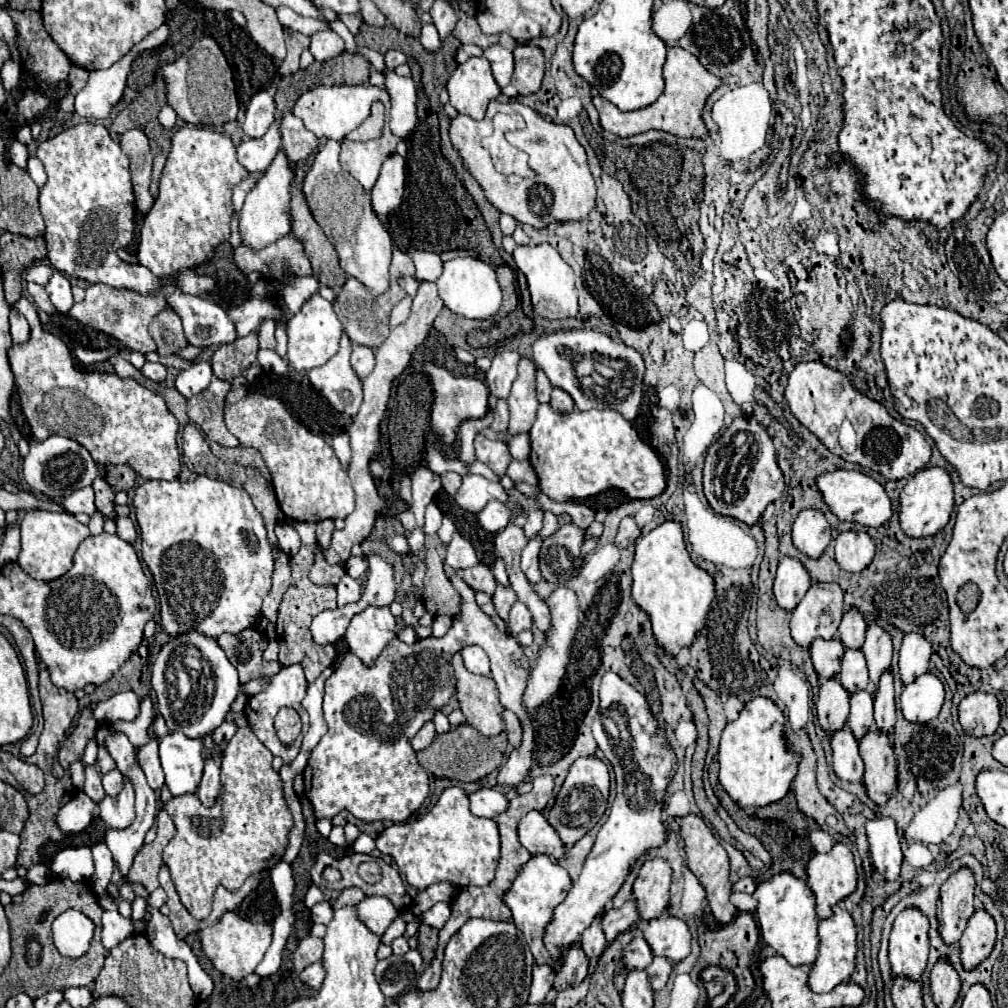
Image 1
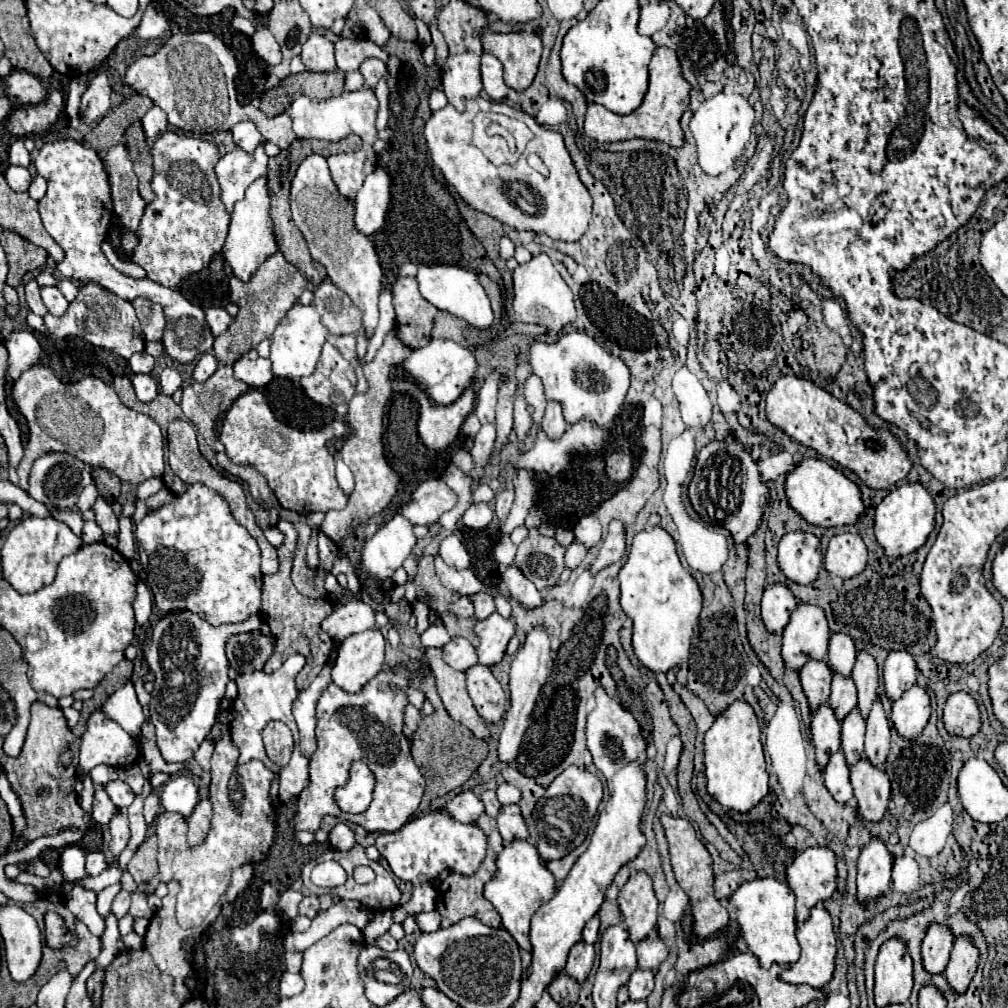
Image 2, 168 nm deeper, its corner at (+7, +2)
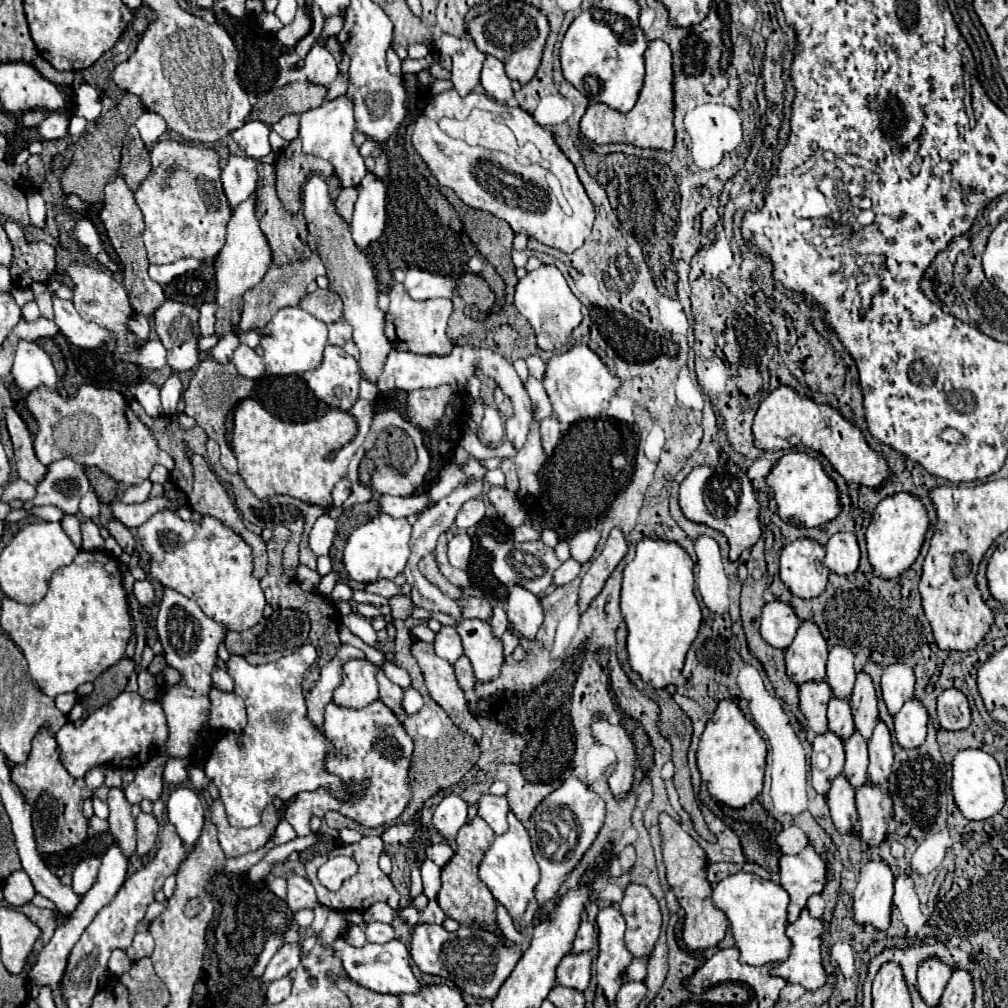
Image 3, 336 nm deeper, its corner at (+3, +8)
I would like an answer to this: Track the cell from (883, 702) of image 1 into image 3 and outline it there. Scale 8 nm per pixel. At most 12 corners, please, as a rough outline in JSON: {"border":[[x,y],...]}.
{"border":[[878,719],[868,741],[868,777],[880,785],[892,767],[892,737]]}

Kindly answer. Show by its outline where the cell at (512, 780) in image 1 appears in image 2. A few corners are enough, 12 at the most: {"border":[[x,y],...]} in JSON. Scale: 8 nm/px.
{"border":[[544,629],[526,635],[510,665],[512,705],[500,761],[514,761],[552,673]]}

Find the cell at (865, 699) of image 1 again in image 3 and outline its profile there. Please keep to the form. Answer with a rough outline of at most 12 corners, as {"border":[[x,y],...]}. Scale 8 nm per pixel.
{"border":[[852,733],[844,743],[844,775],[852,787],[868,781],[868,741]]}

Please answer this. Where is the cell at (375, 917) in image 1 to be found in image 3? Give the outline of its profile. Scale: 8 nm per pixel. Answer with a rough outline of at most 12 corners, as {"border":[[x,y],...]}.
{"border":[[300,941],[286,943],[268,963],[262,981],[294,971],[302,959]]}

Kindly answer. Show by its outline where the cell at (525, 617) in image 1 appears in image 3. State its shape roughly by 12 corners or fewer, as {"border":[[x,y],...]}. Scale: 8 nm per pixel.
{"border":[[460,619],[462,637],[478,683],[498,677],[502,639],[488,621]]}

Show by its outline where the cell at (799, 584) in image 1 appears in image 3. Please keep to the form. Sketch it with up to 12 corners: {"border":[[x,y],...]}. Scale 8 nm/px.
{"border":[[768,601],[760,633],[766,643],[786,649],[800,619],[786,601]]}

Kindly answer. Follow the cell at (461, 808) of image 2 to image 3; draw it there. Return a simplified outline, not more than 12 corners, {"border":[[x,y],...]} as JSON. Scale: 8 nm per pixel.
{"border":[[446,795],[434,811],[436,827],[452,849],[468,819],[468,803]]}

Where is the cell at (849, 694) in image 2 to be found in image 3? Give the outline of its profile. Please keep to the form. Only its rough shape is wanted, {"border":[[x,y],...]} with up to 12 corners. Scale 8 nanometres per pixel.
{"border":[[832,697],[828,729],[840,739],[854,733],[850,699]]}

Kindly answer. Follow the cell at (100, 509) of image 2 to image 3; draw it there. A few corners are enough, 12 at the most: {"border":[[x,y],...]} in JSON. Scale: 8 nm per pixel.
{"border":[[116,517],[110,519],[108,531],[124,551],[132,553],[136,541],[130,529]]}

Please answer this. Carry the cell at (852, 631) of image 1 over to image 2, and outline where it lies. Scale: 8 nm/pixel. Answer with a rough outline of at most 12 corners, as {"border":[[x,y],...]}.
{"border":[[832,635],[828,665],[832,673],[848,677],[856,661],[854,641]]}

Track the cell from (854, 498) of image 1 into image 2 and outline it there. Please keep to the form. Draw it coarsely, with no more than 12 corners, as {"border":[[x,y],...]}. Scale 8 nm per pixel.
{"border":[[822,459],[784,479],[788,505],[818,527],[850,525],[860,489]]}

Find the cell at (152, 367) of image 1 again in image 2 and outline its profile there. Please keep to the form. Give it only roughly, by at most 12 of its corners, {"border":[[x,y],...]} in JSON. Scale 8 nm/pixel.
{"border":[[134,375],[136,397],[148,403],[158,395],[152,375]]}

